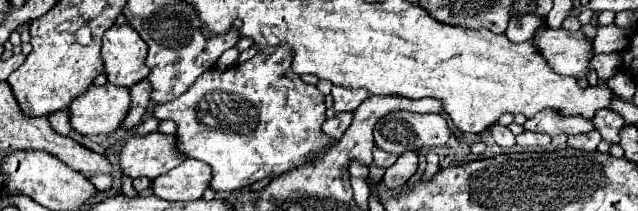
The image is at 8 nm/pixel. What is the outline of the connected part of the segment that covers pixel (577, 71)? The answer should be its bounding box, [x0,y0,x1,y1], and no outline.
[534,29,594,79]

